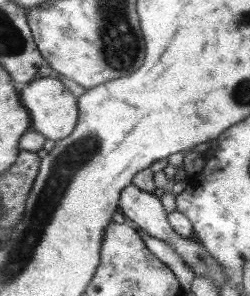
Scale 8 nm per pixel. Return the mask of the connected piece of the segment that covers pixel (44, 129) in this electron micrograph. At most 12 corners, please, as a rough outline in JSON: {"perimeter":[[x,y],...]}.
{"perimeter":[[57,76],[35,78],[20,93],[33,128],[67,138],[78,97]]}

